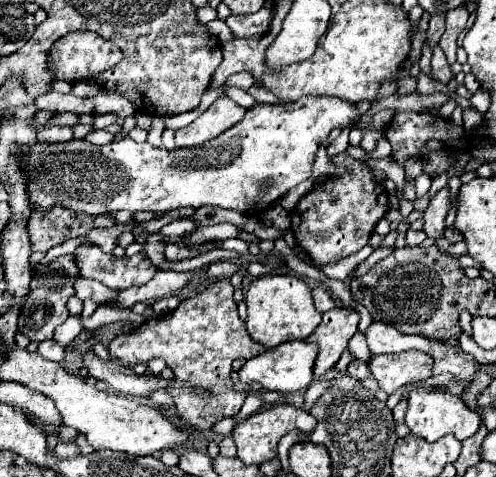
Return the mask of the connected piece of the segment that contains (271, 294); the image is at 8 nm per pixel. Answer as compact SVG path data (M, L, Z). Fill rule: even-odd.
M273 274L259 276L249 284L247 296L247 332L265 348L275 348L289 340L305 340L321 322L321 314L313 306L311 288L297 276Z

